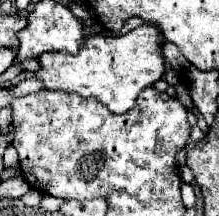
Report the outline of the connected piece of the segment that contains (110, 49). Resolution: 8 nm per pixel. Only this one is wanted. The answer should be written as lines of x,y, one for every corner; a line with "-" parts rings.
143,24
123,36
93,34
81,42
77,54
69,52
43,52
39,56
39,70
35,78
43,82
45,90
73,92
83,98
95,96
111,112
123,114
135,106
135,98
145,86
153,86
165,74
161,52
161,32
155,24

